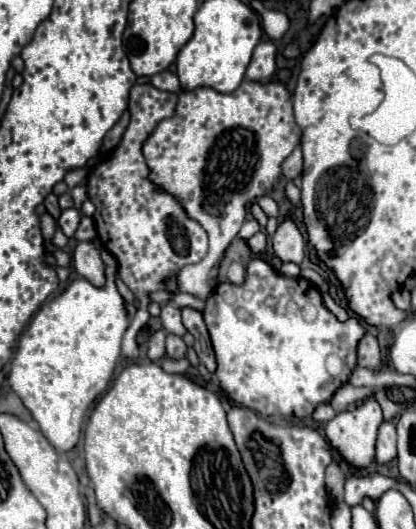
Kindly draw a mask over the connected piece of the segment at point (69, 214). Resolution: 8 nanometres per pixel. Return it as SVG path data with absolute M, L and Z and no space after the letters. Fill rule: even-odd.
M70 207L70 209L64 209L58 217L58 227L64 231L66 237L72 237L74 231L78 229L78 223L80 223L80 211Z

